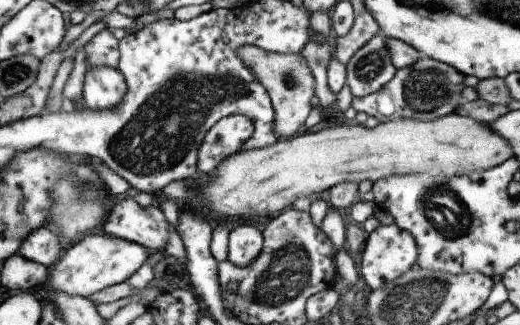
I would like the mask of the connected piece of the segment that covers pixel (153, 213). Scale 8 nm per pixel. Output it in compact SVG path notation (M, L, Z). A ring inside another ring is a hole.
M132 198L112 204L101 227L109 236L141 244L151 252L155 250L159 259L165 256L169 242L167 222L157 203L143 207Z

